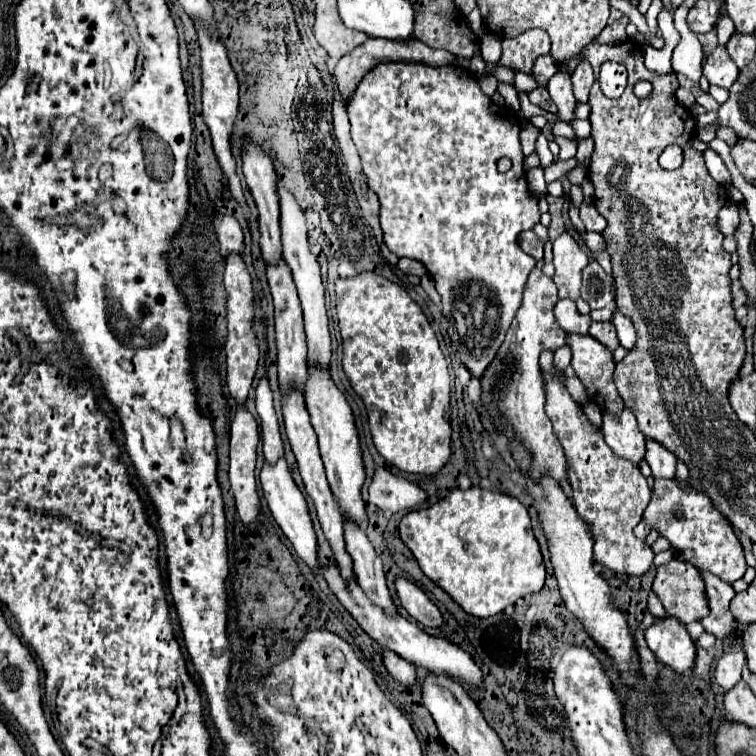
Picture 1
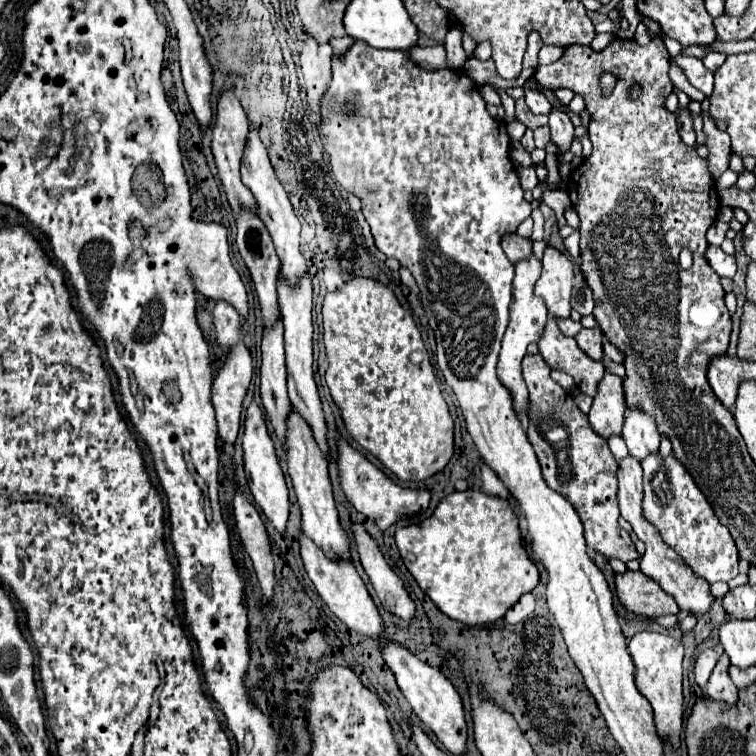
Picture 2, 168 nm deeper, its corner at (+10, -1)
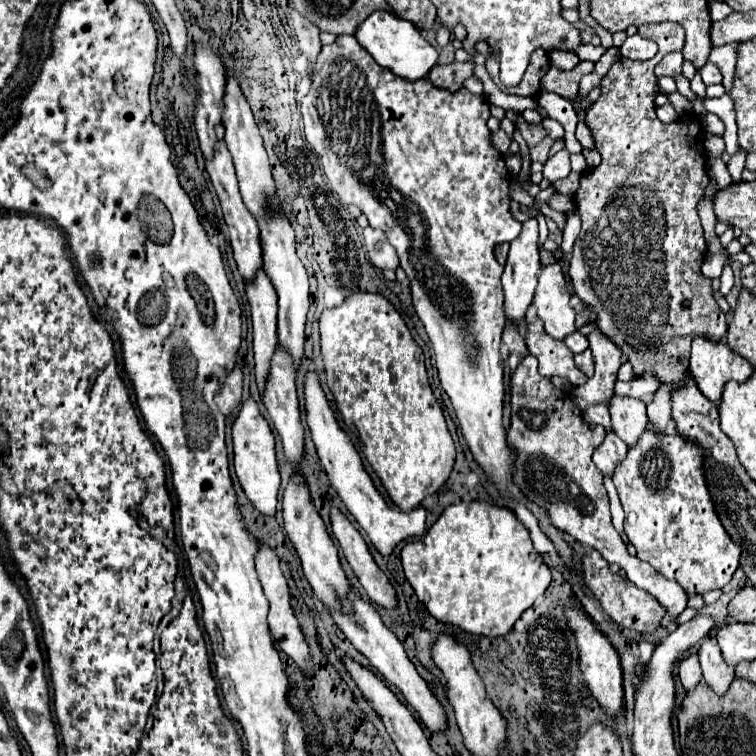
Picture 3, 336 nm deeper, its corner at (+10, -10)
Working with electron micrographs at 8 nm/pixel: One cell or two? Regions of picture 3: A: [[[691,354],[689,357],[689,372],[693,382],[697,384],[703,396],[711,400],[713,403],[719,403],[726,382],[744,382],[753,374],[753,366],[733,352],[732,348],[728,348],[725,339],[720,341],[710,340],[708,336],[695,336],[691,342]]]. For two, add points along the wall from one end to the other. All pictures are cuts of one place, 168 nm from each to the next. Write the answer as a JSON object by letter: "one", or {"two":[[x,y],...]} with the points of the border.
{"A":"one"}

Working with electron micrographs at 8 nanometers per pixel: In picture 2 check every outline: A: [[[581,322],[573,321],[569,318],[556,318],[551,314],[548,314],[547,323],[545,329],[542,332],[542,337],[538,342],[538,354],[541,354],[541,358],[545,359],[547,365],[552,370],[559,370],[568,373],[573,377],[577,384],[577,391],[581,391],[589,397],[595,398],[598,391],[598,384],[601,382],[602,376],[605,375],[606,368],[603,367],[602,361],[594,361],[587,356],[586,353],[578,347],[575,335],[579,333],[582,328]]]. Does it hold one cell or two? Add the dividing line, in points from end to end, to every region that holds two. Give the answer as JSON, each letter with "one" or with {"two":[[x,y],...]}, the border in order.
{"A":{"two":[[555,317],[554,321],[558,328],[564,334],[573,338]]}}

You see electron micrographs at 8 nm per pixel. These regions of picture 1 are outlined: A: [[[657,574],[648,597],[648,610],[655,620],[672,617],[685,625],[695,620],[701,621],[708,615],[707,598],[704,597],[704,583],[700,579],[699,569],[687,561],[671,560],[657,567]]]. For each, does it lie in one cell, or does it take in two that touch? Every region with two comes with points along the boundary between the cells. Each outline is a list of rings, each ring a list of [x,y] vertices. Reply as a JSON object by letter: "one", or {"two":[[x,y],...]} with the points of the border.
{"A":{"two":[[651,591],[660,603],[668,616]]}}

